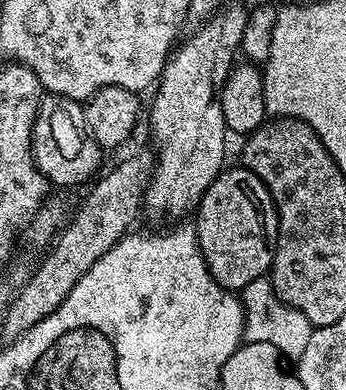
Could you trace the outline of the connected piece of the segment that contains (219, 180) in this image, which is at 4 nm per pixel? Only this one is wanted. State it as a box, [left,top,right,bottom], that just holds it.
[194,167,278,291]

